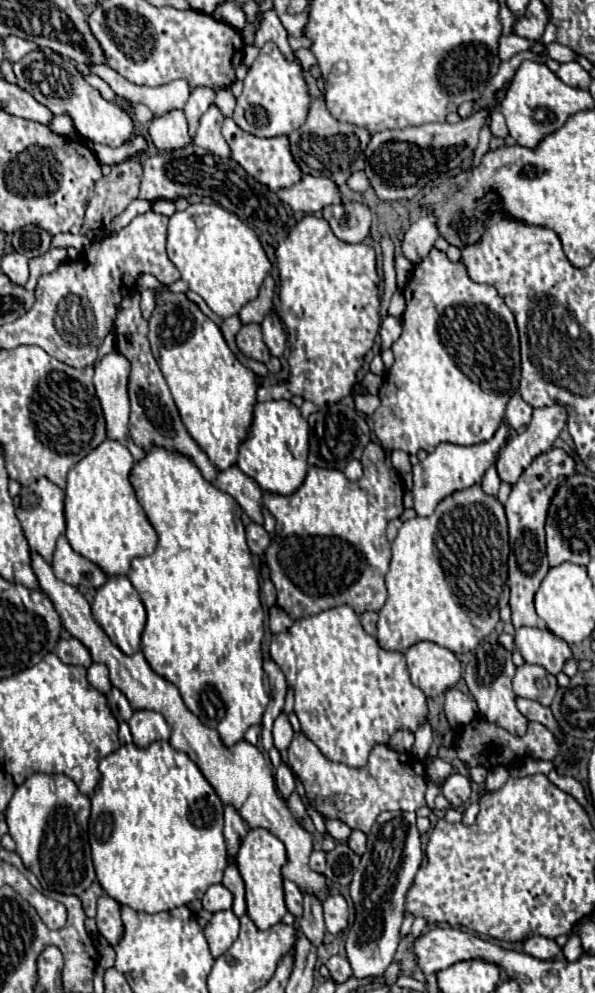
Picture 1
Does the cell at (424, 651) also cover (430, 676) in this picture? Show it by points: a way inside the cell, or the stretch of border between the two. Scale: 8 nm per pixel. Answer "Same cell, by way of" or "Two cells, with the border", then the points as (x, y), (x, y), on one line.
Same cell, by way of (425, 664)

